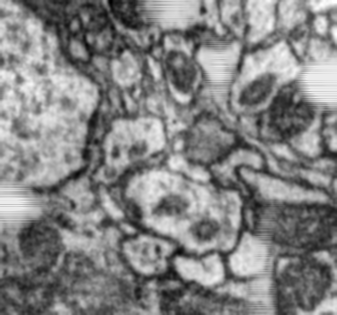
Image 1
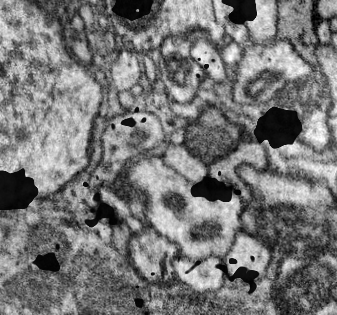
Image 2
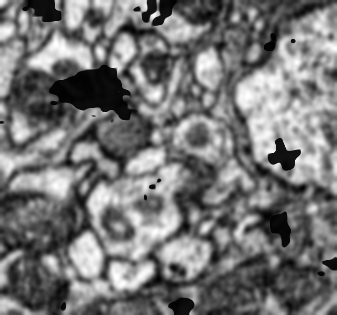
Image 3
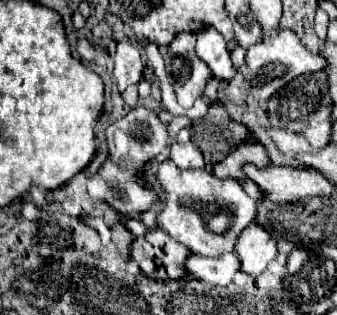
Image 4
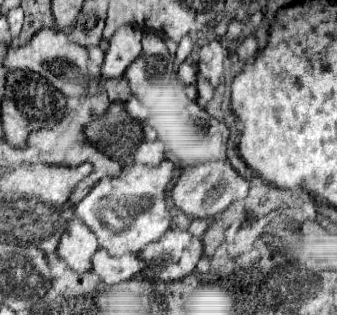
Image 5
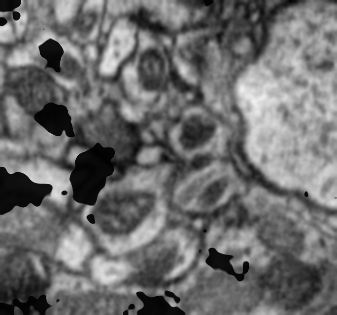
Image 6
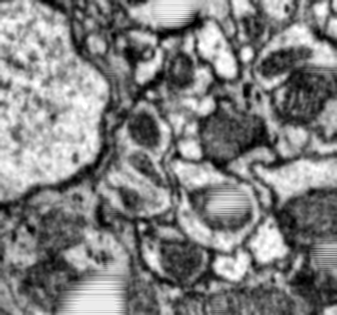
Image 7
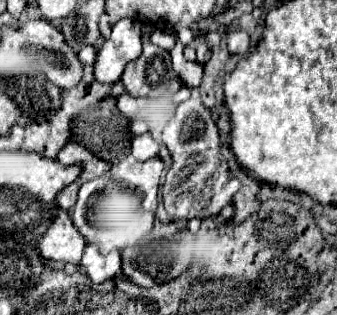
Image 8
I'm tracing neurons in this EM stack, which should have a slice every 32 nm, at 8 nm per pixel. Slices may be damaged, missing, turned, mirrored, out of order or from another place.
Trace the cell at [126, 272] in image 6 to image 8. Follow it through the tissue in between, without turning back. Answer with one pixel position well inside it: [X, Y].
[100, 267]

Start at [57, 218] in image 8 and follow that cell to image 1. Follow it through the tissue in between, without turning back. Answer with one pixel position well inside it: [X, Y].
[250, 257]

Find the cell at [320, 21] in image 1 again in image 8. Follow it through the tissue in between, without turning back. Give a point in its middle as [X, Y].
[15, 4]

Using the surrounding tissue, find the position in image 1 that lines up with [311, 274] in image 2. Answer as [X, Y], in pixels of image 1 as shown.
[310, 267]

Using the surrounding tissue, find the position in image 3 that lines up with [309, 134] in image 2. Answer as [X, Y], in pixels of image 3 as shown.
[32, 134]

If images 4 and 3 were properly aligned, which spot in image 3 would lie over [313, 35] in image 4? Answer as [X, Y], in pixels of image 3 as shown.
[31, 31]

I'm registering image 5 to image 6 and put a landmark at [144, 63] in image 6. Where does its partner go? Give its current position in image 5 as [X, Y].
[149, 65]

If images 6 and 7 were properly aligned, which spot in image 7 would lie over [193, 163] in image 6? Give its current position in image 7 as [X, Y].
[148, 165]

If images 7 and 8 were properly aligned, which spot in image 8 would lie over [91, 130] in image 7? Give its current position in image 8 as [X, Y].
[245, 130]

